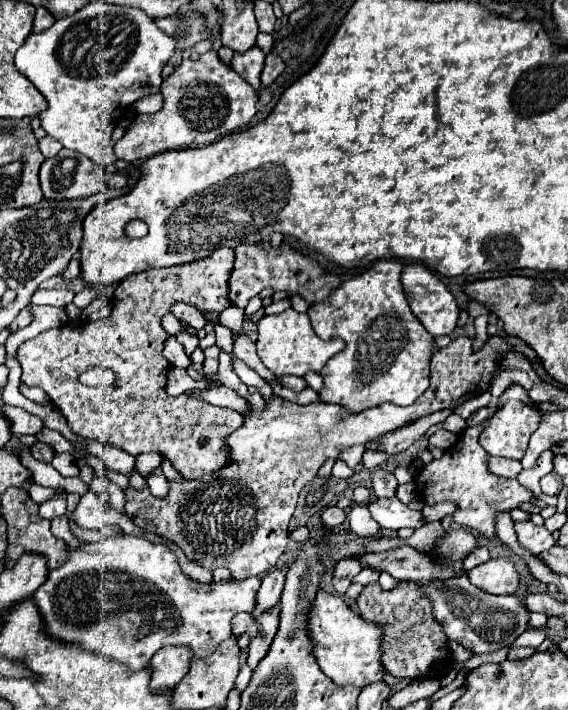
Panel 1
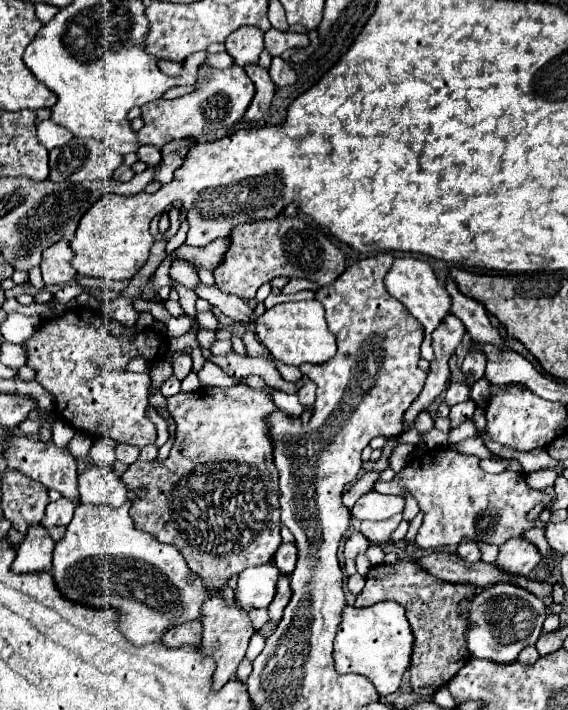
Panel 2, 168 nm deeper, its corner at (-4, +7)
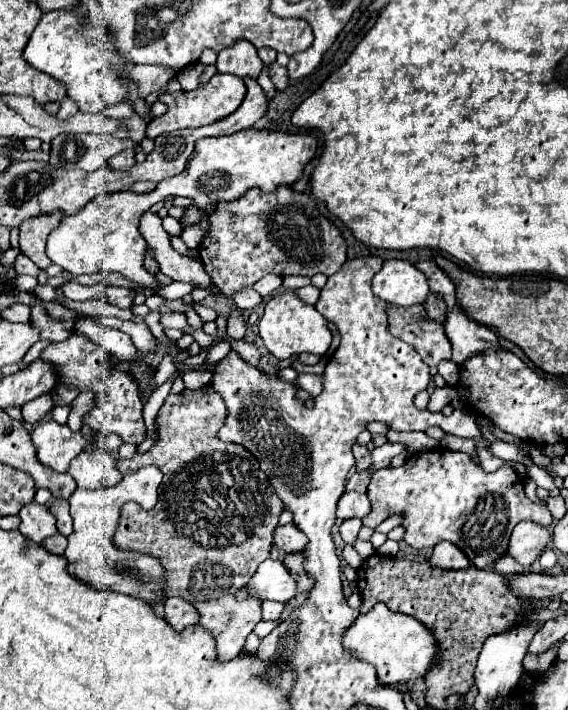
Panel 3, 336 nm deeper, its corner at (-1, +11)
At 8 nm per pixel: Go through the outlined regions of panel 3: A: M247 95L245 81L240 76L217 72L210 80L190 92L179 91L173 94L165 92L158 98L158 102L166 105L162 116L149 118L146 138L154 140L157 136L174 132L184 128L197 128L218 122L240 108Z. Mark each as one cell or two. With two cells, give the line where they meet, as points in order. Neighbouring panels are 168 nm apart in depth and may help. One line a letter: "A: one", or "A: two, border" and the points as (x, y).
A: one

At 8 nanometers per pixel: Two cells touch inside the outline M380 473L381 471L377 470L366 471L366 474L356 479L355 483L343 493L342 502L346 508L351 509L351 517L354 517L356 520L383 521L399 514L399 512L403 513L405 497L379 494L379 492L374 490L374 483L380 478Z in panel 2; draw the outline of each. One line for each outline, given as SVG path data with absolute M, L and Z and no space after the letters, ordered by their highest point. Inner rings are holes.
M366 471L361 478L355 480L352 486L348 487L343 493L342 502L346 508L353 508L358 499L364 497L368 492L374 489L374 483L380 478L381 471Z
M374 489L358 499L351 508L351 517L356 520L386 520L404 511L405 497L379 494Z

